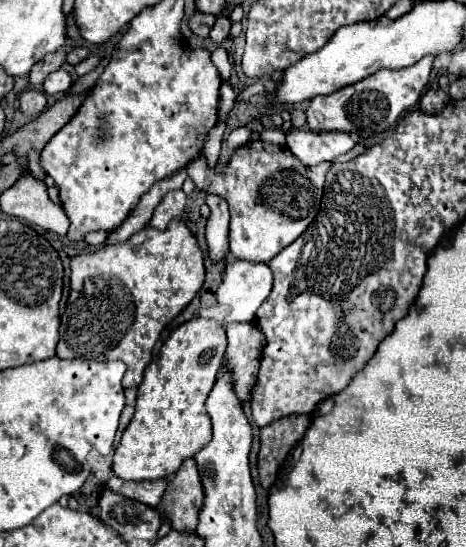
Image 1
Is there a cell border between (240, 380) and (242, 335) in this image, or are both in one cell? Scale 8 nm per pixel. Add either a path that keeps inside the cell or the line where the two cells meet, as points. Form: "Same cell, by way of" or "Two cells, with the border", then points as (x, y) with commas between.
Same cell, by way of (242, 346)

